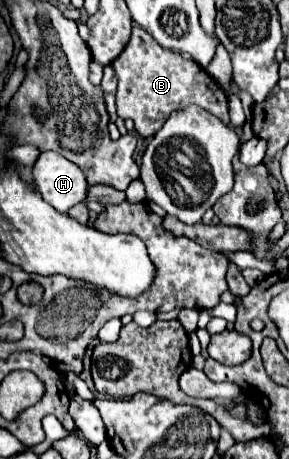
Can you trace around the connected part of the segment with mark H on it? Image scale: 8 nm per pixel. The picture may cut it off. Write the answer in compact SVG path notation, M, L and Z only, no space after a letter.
M42 152L34 164L34 184L42 198L60 212L86 200L86 174L56 152Z

